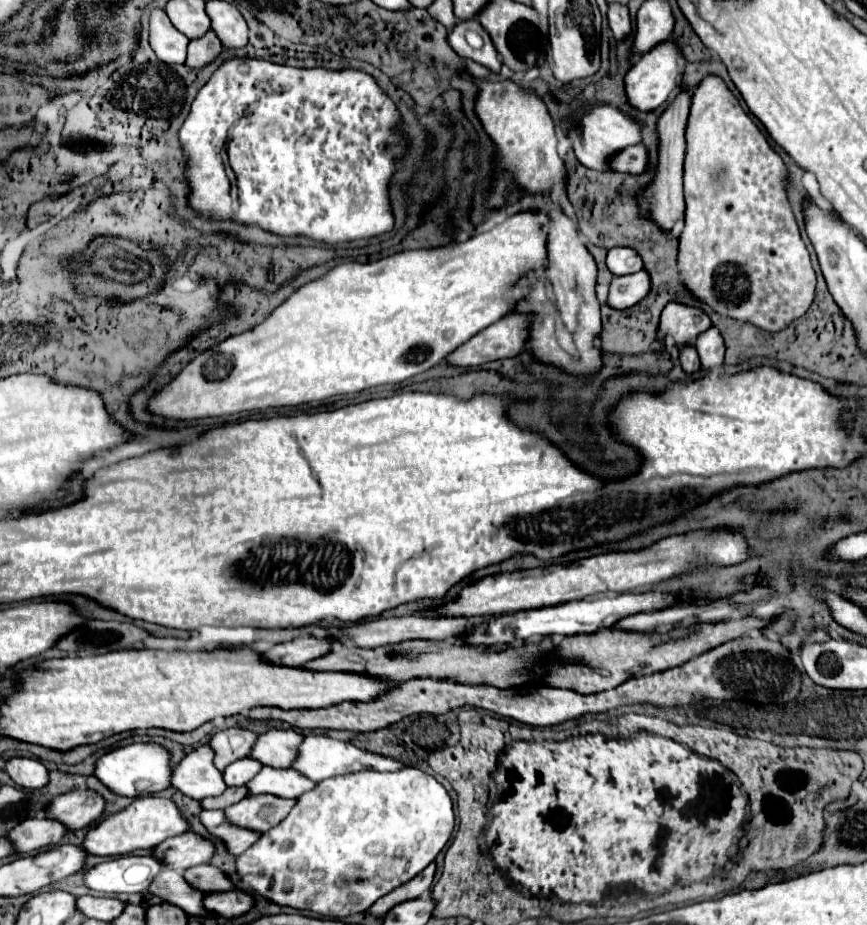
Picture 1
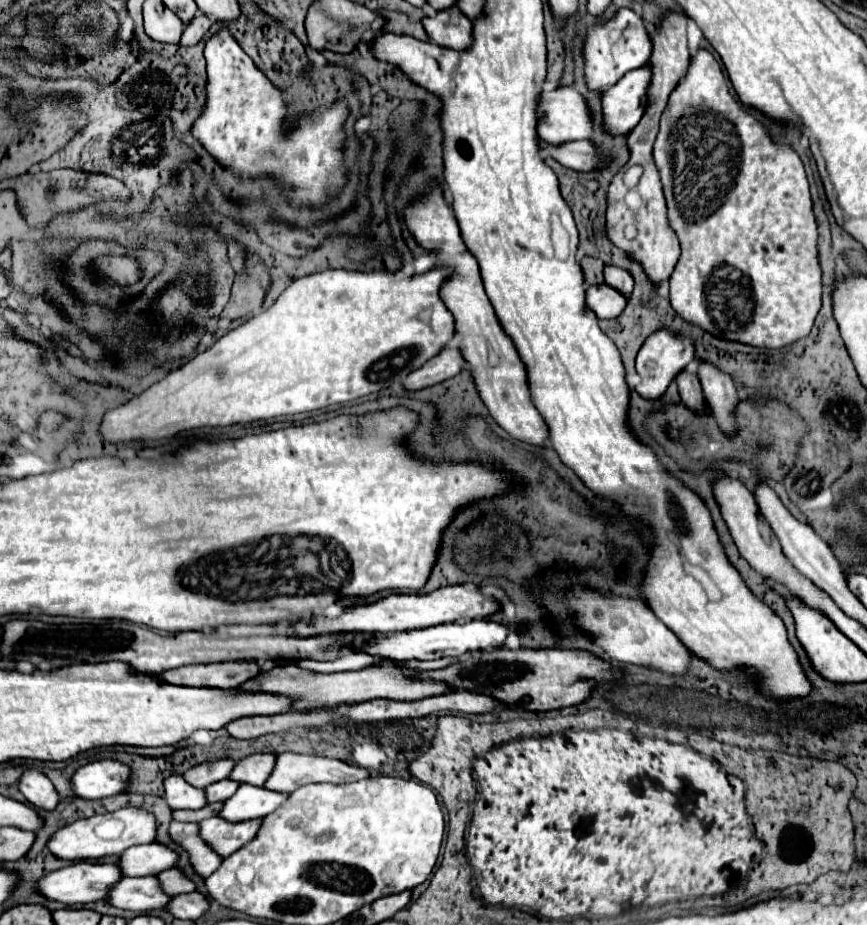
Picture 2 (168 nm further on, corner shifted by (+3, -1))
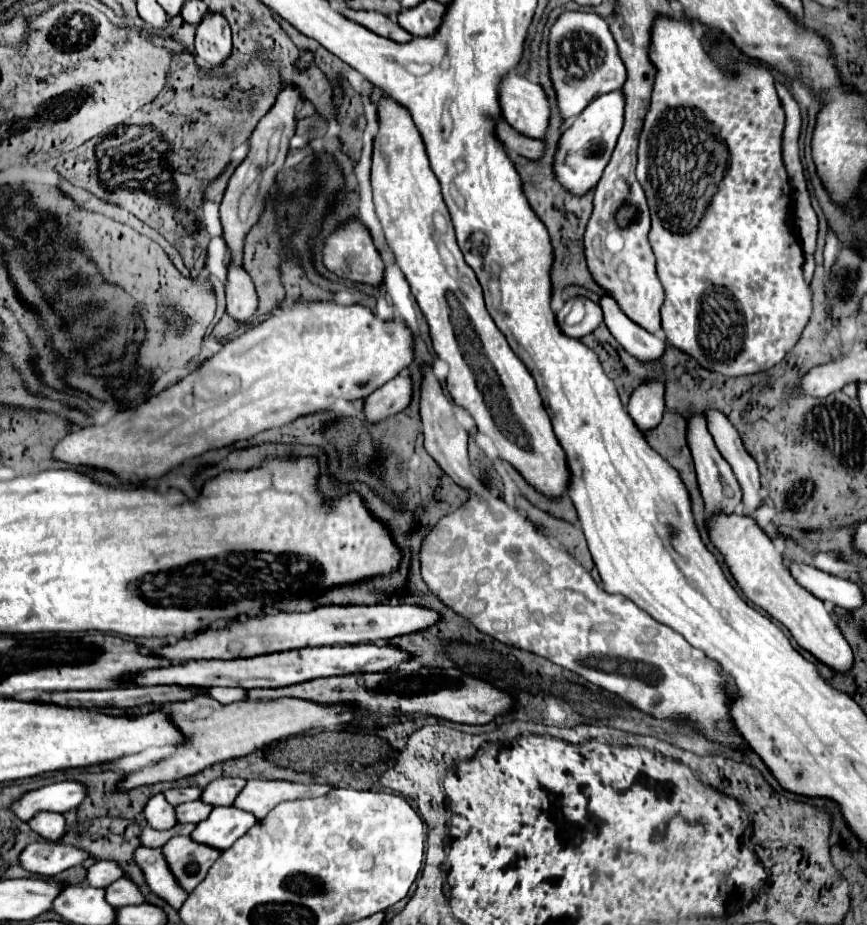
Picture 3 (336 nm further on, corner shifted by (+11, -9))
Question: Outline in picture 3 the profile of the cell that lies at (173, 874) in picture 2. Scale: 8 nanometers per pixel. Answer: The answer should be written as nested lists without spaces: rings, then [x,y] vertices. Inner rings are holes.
[[[122,877],[106,887],[106,901],[114,907],[126,907],[126,905],[142,905],[146,903],[146,897],[142,895],[140,887],[134,881]]]

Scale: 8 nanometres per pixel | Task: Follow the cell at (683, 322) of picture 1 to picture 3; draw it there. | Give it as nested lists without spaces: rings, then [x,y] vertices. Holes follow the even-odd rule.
[[[658,377],[650,379],[650,383],[640,383],[634,389],[634,395],[630,395],[630,403],[626,409],[640,431],[656,427],[664,413],[662,383],[658,383]]]

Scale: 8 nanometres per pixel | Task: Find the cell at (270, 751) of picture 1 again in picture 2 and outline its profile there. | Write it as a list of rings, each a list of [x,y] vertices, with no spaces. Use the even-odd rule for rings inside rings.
[[[262,753],[262,755],[250,755],[236,763],[236,767],[230,773],[230,779],[236,783],[248,783],[248,785],[258,785],[268,779],[270,771],[274,769],[274,755],[272,753]]]

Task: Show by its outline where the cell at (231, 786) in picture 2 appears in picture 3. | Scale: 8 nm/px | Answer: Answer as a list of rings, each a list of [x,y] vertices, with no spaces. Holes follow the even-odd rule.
[[[200,799],[198,801],[190,801],[190,803],[182,803],[176,807],[176,817],[178,817],[178,823],[200,823],[204,821],[210,811],[214,807],[210,807],[208,803],[202,803]]]

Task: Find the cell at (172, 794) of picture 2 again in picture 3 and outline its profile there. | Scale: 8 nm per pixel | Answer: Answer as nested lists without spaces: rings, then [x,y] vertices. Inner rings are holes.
[[[162,793],[154,795],[148,801],[148,805],[144,807],[144,815],[154,829],[170,829],[178,823],[174,819],[174,807],[170,803],[166,803],[166,797]]]

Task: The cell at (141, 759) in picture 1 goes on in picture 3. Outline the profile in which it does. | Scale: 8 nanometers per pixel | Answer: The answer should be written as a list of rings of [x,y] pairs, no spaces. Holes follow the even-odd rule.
[[[62,781],[26,793],[20,799],[20,805],[14,807],[14,813],[22,821],[30,821],[38,811],[72,811],[82,799],[86,799],[86,785],[82,781]]]

